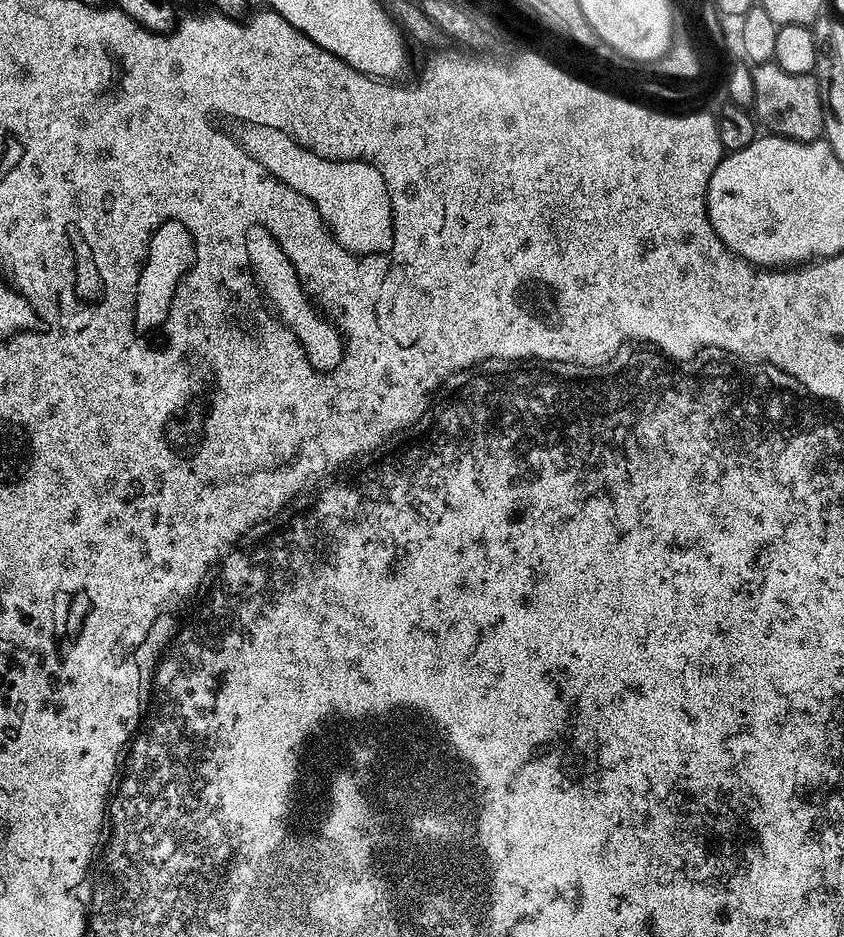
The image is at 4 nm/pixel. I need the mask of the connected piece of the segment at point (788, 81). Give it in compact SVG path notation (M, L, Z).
M774 61L757 64L752 68L751 81L754 83L754 98L752 108L755 117L769 127L775 135L785 136L800 143L808 143L819 139L824 133L823 106L819 94L819 84L813 73L794 75L784 71Z

